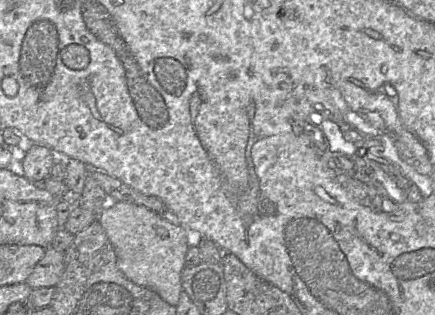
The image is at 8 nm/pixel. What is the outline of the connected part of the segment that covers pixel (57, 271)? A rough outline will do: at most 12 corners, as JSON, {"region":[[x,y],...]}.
{"region":[[46,248],[25,283],[54,287],[64,268],[64,253]]}

